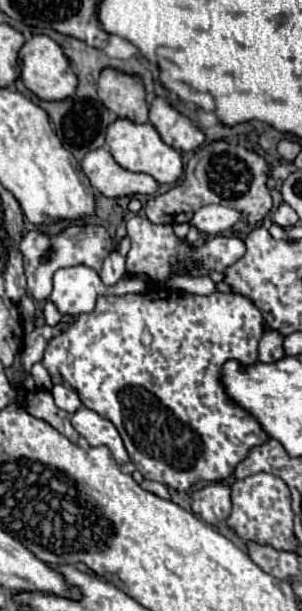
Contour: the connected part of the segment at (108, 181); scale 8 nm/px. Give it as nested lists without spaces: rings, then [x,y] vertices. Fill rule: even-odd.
[[[95,149],[85,155],[81,163],[83,173],[91,185],[109,199],[127,195],[155,195],[157,181],[151,175],[131,173],[115,163],[107,149]]]

